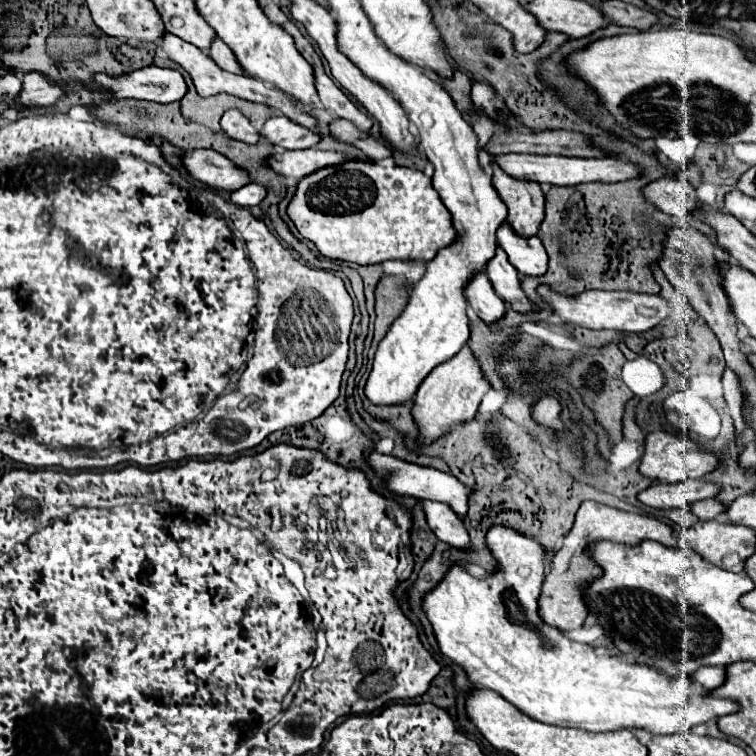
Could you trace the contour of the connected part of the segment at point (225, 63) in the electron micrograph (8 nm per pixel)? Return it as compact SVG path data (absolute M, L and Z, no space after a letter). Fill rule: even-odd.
M219 37L213 41L213 45L211 45L211 49L207 51L207 55L209 55L219 67L223 67L225 71L235 73L235 75L247 75L247 73L241 69L241 65L235 61L233 51L231 51Z

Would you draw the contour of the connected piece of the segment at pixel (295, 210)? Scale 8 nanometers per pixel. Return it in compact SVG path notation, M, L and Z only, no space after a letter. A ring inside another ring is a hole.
M347 161L347 165L337 165L335 169L311 173L311 177L305 177L299 183L287 213L299 233L313 241L325 257L357 265L375 265L389 259L431 261L441 247L447 247L457 239L451 213L431 185L431 177L411 167L379 165L373 161Z

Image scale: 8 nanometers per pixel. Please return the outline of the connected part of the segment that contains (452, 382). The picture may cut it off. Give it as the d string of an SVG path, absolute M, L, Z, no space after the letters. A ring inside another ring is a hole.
M465 345L453 359L437 365L421 383L417 395L415 395L415 407L413 417L421 429L423 443L431 443L439 433L445 433L451 429L451 425L471 421L479 409L479 403L483 395L489 389L489 381L485 379L481 365L469 345Z

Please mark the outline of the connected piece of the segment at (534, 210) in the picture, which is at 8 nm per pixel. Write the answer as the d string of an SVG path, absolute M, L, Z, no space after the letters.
M493 165L493 187L501 201L507 205L507 223L519 237L533 237L539 233L539 225L545 215L545 197L539 185L527 185L527 181L511 181L505 173Z

